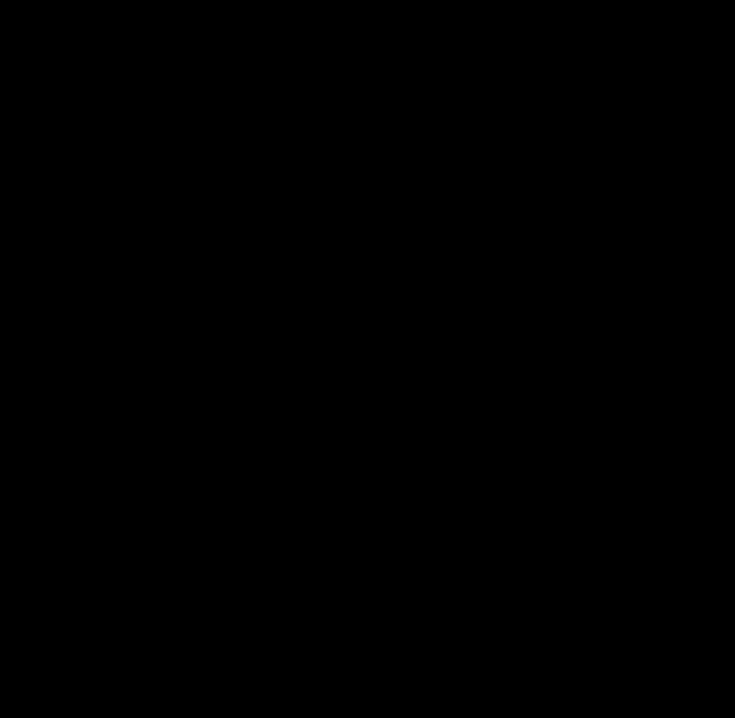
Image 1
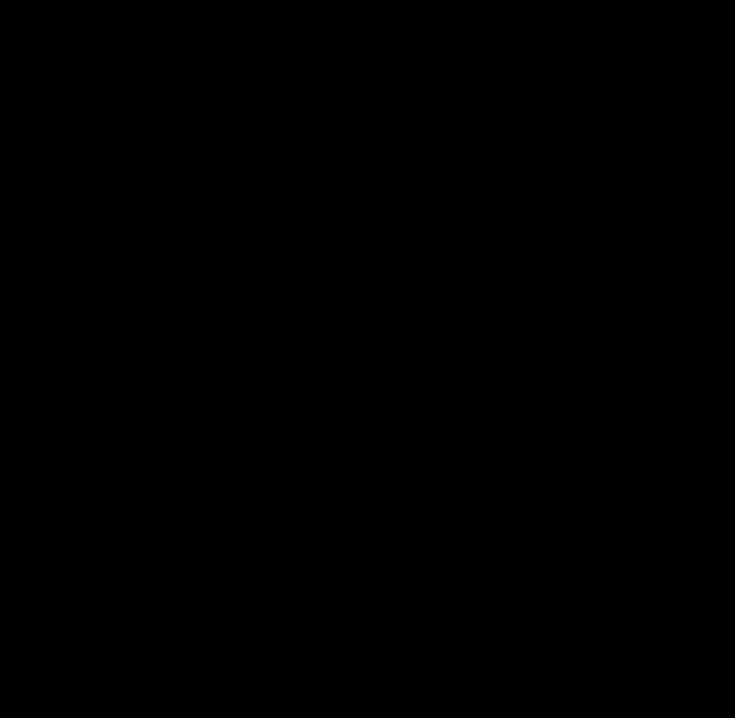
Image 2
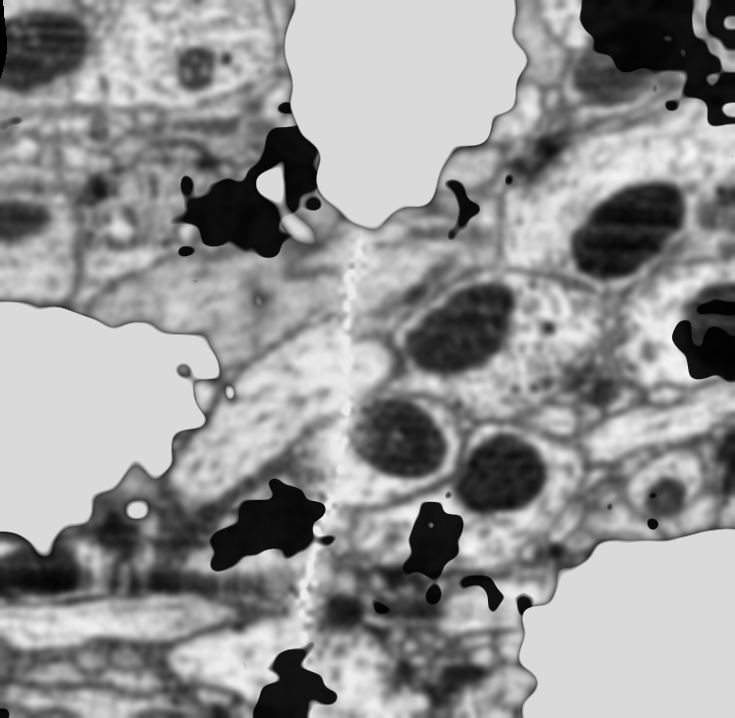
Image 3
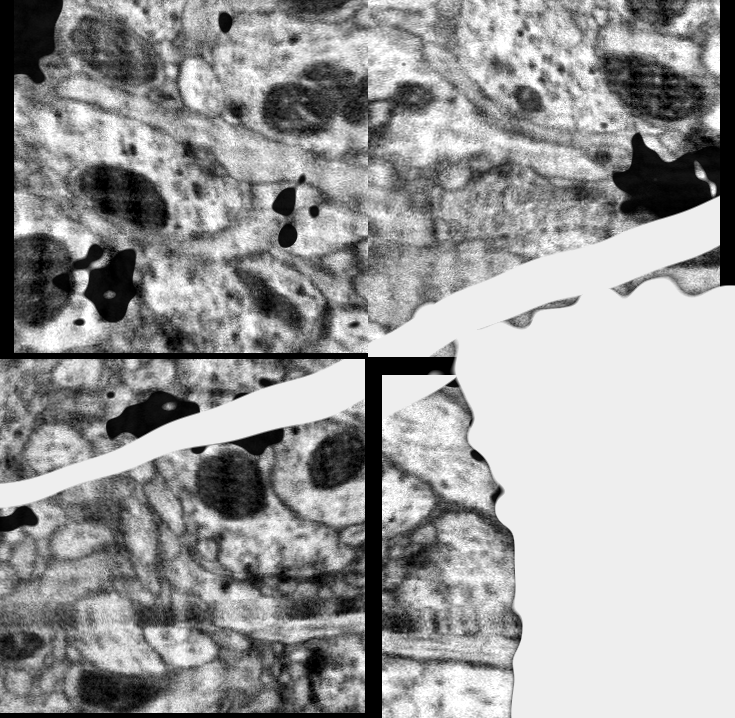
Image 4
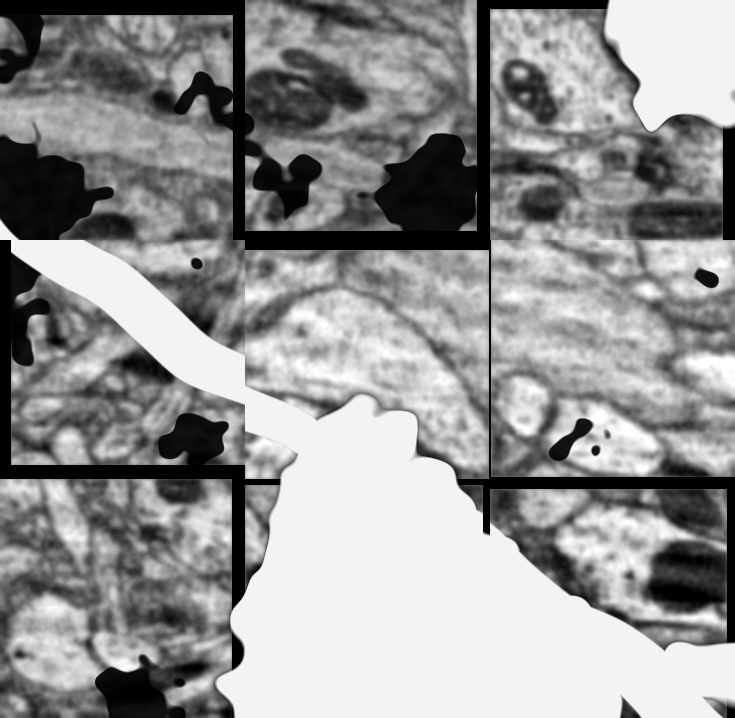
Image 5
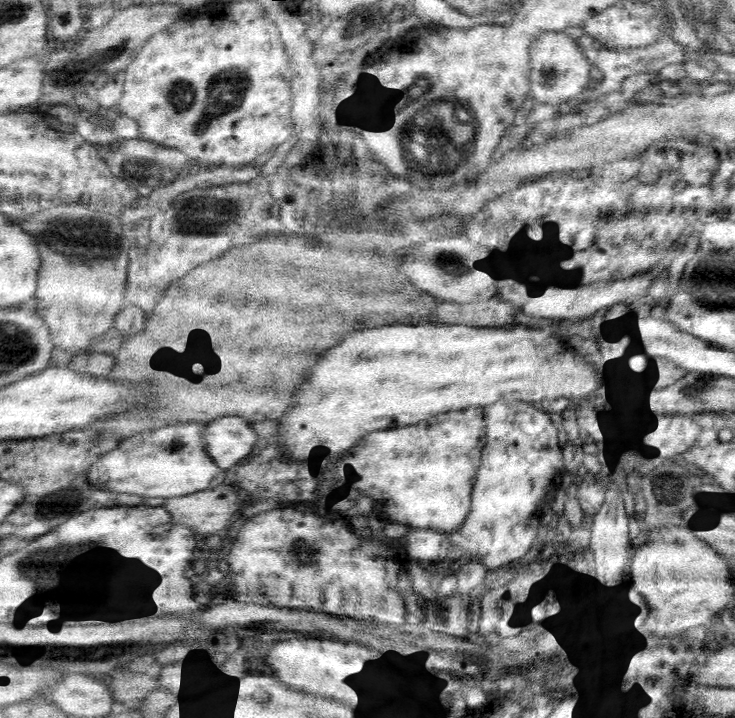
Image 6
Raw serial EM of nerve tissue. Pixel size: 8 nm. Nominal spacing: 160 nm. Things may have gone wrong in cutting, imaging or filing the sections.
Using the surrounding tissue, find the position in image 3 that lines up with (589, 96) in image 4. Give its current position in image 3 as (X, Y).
(118, 67)

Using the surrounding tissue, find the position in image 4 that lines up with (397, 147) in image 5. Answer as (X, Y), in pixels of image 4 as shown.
(370, 171)

